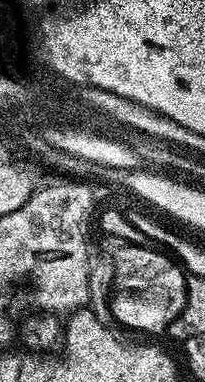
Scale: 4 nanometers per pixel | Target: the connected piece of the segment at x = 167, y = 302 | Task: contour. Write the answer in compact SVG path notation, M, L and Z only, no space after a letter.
M122 244L118 248L112 254L115 278L109 299L115 320L130 330L143 330L146 334L158 334L177 323L186 308L187 275L183 267L169 253L150 244Z

